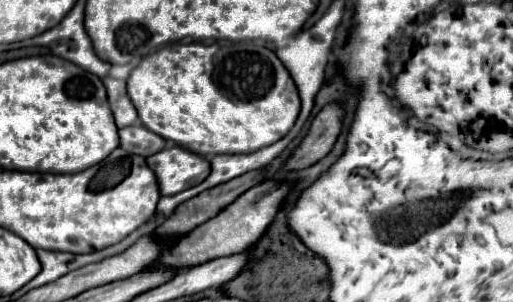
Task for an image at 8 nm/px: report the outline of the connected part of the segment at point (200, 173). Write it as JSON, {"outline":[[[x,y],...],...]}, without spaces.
{"outline":[[[183,147],[163,149],[147,159],[153,169],[161,195],[181,193],[193,185],[199,185],[209,175],[209,161]]]}

